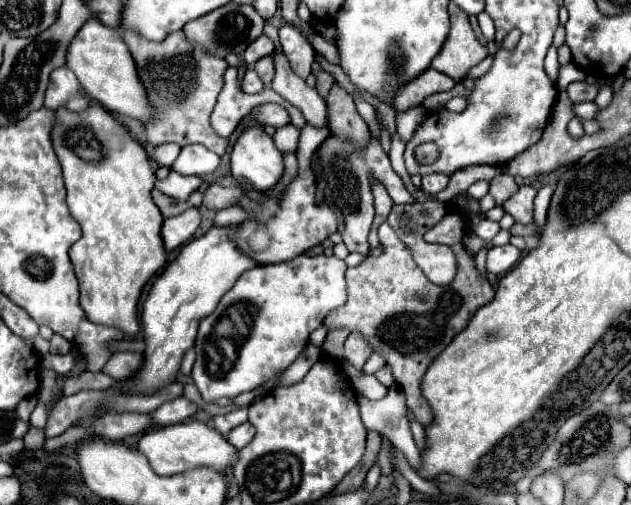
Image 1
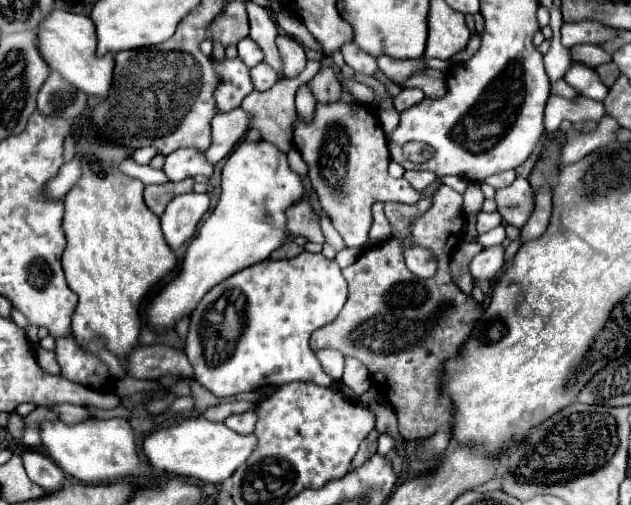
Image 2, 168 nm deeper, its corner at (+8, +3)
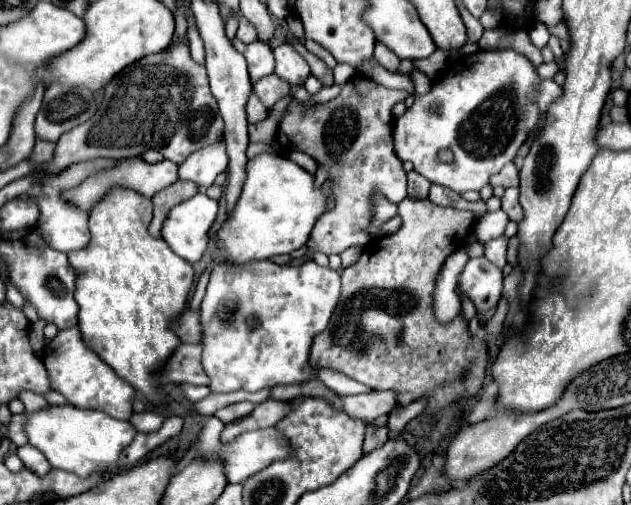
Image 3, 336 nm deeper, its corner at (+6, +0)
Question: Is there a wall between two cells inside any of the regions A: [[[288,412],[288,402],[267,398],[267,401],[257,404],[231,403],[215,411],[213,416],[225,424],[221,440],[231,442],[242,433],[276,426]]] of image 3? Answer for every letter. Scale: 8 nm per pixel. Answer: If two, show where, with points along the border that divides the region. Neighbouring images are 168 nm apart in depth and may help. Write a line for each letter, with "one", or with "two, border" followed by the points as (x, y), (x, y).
A: two, border (255, 404), (249, 413), (225, 424)

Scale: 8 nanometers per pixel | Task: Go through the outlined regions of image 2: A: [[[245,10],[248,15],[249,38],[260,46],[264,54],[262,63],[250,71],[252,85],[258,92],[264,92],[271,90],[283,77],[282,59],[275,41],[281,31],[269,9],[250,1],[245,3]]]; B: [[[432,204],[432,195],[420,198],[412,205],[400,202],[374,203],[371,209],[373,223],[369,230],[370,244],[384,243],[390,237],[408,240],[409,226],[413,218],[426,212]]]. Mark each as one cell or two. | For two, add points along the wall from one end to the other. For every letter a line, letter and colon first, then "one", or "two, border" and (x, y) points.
A: two, border (263, 62), (267, 63), (281, 77)
B: two, border (384, 204), (382, 210), (391, 226), (393, 236)

